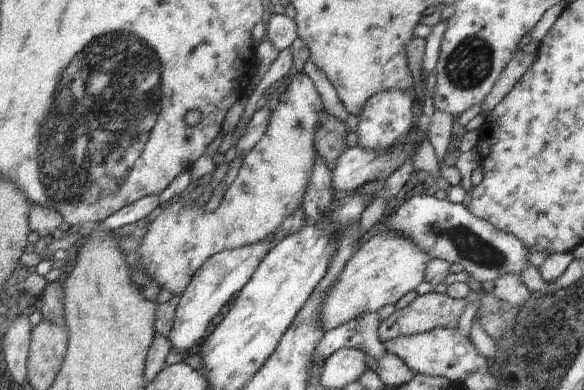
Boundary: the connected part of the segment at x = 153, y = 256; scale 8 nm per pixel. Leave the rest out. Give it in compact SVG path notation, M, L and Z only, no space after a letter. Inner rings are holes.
M303 72L297 73L291 83L279 94L277 106L270 112L269 124L263 138L244 156L237 177L227 187L214 212L204 212L205 208L202 210L197 208L197 200L191 200L187 192L164 204L163 212L158 212L155 219L148 224L139 249L142 269L154 278L160 290L167 288L175 296L180 297L194 272L197 272L208 258L221 251L246 247L263 241L271 235L282 234L295 209L304 199L316 160L314 132L318 127L320 114L324 110L321 97L311 79Z

